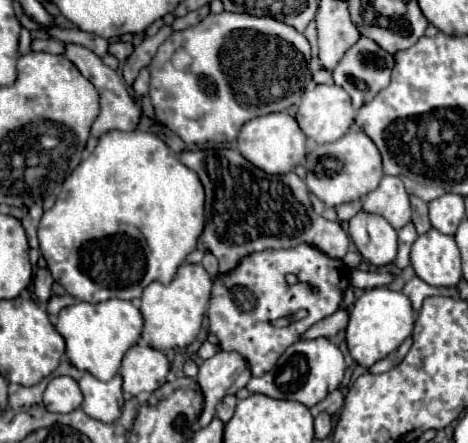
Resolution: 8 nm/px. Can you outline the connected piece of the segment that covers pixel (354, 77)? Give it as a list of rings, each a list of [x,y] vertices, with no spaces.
[[[360,37],[346,51],[346,55],[342,57],[342,61],[338,63],[338,67],[332,73],[334,73],[334,83],[338,87],[342,87],[350,95],[354,109],[360,109],[362,105],[370,103],[384,87],[388,87],[392,67],[394,67],[394,59],[392,59],[390,53],[386,53],[384,49],[380,49],[372,39]]]

